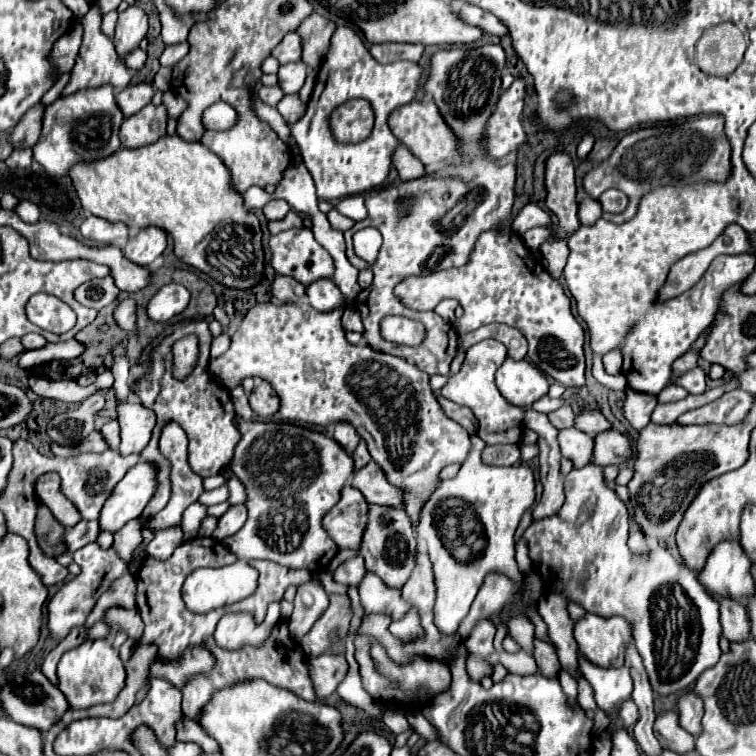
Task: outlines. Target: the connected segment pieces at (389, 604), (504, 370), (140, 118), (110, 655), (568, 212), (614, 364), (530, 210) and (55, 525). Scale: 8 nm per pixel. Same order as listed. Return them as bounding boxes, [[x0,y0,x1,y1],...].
[[358,571,410,619],[496,359,548,405],[120,105,168,149],[58,639,126,709],[546,153,580,238],[602,349,622,375],[514,203,552,233],[34,505,66,557]]

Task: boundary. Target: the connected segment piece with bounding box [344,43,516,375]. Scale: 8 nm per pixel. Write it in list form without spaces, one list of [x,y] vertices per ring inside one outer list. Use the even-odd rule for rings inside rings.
[[[482,45],[482,47],[458,47],[444,49],[432,57],[430,79],[424,89],[432,93],[440,113],[452,127],[452,131],[462,141],[462,161],[448,165],[432,175],[424,175],[422,179],[404,181],[398,185],[390,185],[372,193],[366,199],[368,217],[358,221],[346,237],[346,255],[350,263],[358,269],[372,269],[374,283],[368,287],[370,293],[360,293],[356,305],[362,315],[362,323],[366,329],[366,339],[378,351],[398,355],[414,361],[414,365],[428,375],[448,375],[450,361],[458,351],[458,333],[434,311],[416,313],[404,309],[396,297],[394,287],[406,275],[426,275],[440,269],[460,267],[468,261],[472,245],[476,237],[488,229],[500,225],[500,221],[508,221],[508,209],[514,201],[514,181],[516,167],[514,161],[494,163],[482,149],[482,131],[492,113],[492,107],[500,99],[500,73],[504,69],[504,49],[500,45]],[[450,191],[448,199],[442,195]],[[364,227],[374,227],[382,233],[382,247],[374,265],[368,265],[364,259],[356,256],[352,247],[352,235]],[[388,315],[400,315],[408,319],[416,319],[426,327],[426,337],[416,347],[386,347],[386,339],[380,333],[380,323]]]

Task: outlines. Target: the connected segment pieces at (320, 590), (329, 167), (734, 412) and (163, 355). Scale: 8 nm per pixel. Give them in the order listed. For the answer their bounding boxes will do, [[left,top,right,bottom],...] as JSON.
[[290,581,328,641],[290,27,422,201],[678,389,752,425],[134,321,240,477]]

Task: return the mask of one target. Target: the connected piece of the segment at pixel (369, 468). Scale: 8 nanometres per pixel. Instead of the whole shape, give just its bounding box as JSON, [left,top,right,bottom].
[350,461,402,505]

